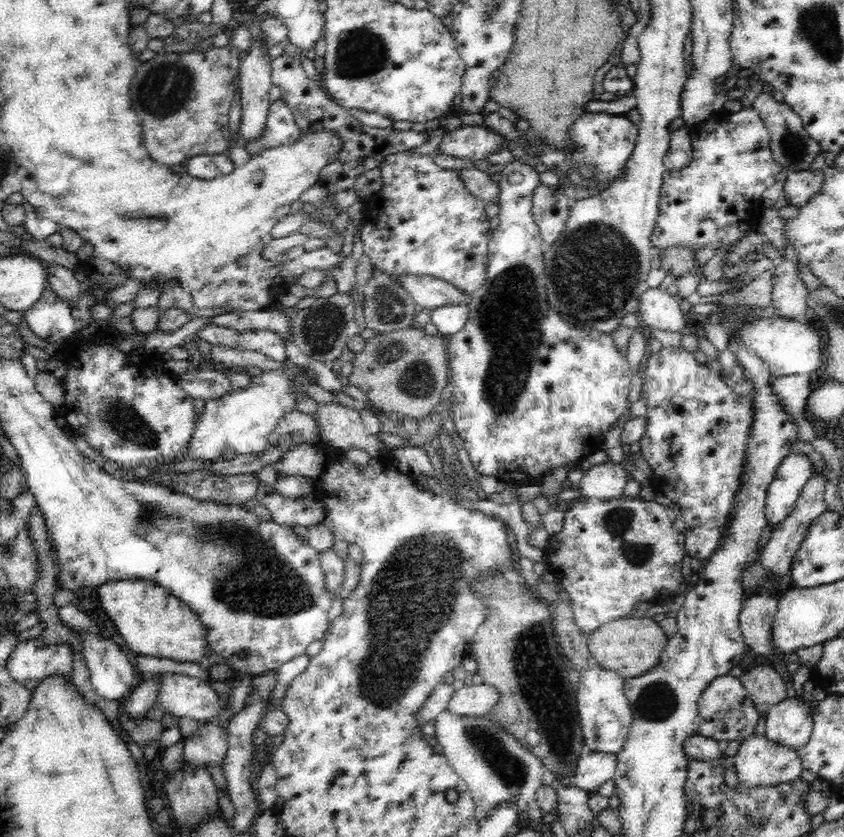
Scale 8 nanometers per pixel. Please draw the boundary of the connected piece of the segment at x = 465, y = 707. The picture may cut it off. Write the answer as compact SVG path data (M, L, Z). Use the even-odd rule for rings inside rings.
M486 684L465 685L453 691L447 710L456 716L478 717L486 715L497 703L498 694L493 686Z

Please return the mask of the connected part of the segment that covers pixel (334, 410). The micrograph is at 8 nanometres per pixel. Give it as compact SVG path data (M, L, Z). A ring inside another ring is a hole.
M341 403L319 404L315 413L321 440L336 449L362 449L370 458L386 450L376 435L366 434L360 411Z

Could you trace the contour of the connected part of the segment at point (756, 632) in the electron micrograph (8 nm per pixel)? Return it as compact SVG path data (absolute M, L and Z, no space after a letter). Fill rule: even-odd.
M752 595L743 600L739 614L739 627L745 645L757 656L774 654L770 632L776 614L778 600L765 595Z

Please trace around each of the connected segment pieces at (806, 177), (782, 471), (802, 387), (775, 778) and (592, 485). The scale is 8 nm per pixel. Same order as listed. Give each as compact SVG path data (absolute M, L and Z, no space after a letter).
M803 168L801 171L789 172L784 185L784 198L792 206L802 206L809 198L817 194L824 184L824 173L821 170Z
M790 451L775 468L773 481L768 485L765 515L772 530L791 513L804 486L812 478L814 465L804 454Z
M810 375L779 376L771 380L771 389L782 408L796 416L804 410L811 395Z
M750 735L744 739L734 759L733 772L736 774L736 779L748 787L753 784L773 786L782 782L792 782L793 779L800 778L803 771L803 762L800 760L798 750L772 742L766 735Z
M610 460L585 470L577 489L585 498L612 500L624 495L630 476L621 463Z

